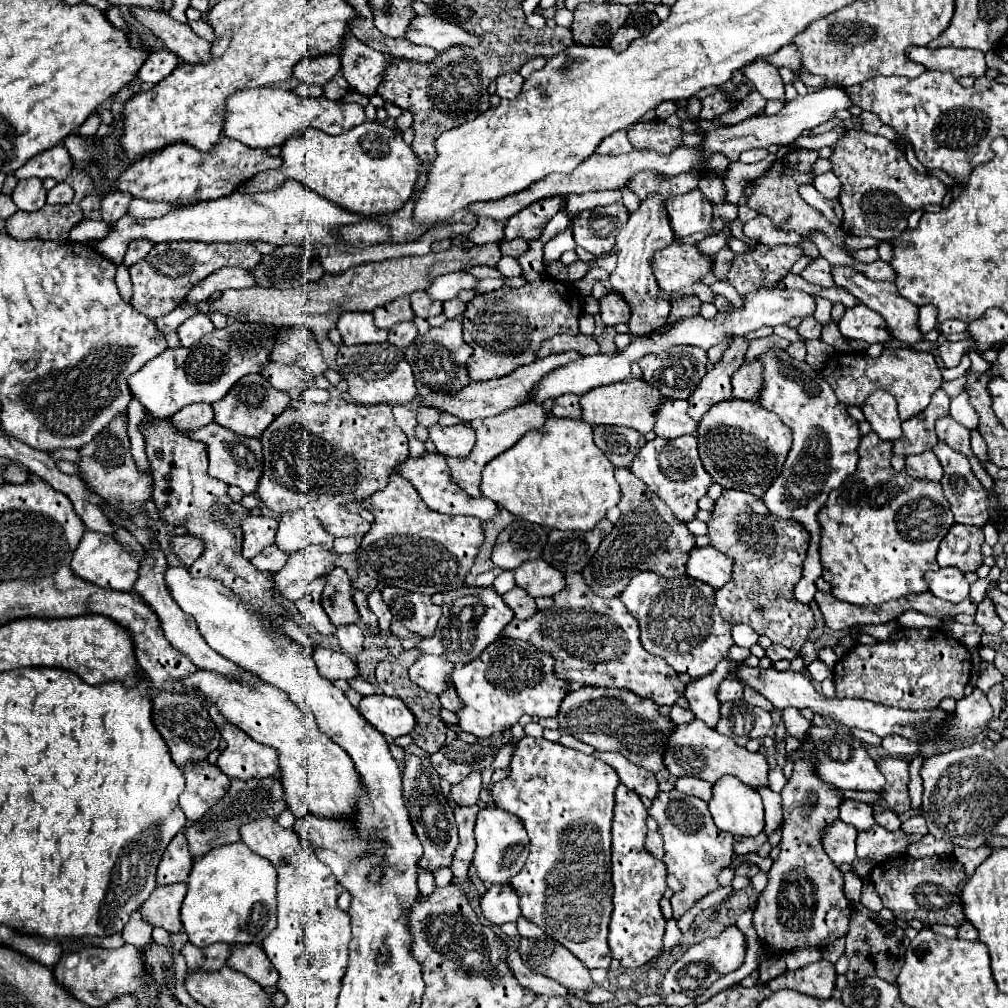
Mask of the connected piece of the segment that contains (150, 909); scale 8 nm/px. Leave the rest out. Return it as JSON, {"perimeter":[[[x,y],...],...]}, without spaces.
{"perimeter":[[[187,884],[157,886],[153,894],[141,904],[141,916],[147,924],[161,926],[167,932],[179,932],[181,926],[181,902],[187,894]]]}

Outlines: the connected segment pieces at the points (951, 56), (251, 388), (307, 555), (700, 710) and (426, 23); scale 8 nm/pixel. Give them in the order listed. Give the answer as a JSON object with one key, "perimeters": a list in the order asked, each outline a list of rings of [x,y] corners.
{"perimeters":[[[[909,46],[905,50],[911,62],[923,64],[927,70],[951,72],[955,78],[973,76],[981,78],[987,70],[985,56],[979,50],[961,50],[961,48],[925,48],[925,46]]],[[[247,374],[245,378],[237,380],[233,384],[233,388],[229,390],[229,394],[225,394],[225,398],[221,398],[221,402],[213,404],[213,412],[215,412],[215,422],[235,430],[237,434],[245,434],[245,436],[253,436],[259,438],[263,434],[263,430],[291,404],[291,398],[287,396],[287,392],[277,390],[273,386],[269,386],[265,382],[265,378],[261,378],[261,374]]],[[[307,546],[289,556],[287,564],[275,574],[275,586],[285,600],[297,602],[305,596],[307,584],[335,568],[339,554],[323,546]]],[[[733,644],[729,648],[729,654],[723,658],[723,662],[719,662],[717,670],[705,678],[693,680],[687,684],[685,688],[685,700],[689,704],[689,710],[695,714],[695,718],[701,718],[709,728],[715,728],[715,724],[719,722],[719,702],[717,702],[717,682],[727,676],[727,668],[731,660],[745,660],[745,648],[739,648],[737,644]]],[[[413,16],[405,38],[413,44],[429,46],[433,50],[447,50],[455,44],[473,48],[479,44],[479,38],[465,34],[465,30],[461,30],[459,26],[443,22],[435,16]]]]}

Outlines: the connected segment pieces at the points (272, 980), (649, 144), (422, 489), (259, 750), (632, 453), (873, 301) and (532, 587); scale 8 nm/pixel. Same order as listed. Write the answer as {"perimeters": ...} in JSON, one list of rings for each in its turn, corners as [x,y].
{"perimeters":[[[[235,946],[231,958],[227,960],[227,966],[243,972],[247,978],[257,982],[263,988],[275,986],[279,980],[277,970],[261,950],[261,946]]],[[[651,120],[633,124],[629,130],[629,140],[637,150],[657,150],[663,154],[669,154],[669,150],[675,150],[677,146],[683,146],[683,130],[673,128],[665,124],[663,120]]],[[[425,452],[419,458],[407,458],[405,462],[401,462],[399,466],[395,466],[395,472],[401,474],[405,480],[409,480],[413,484],[413,488],[421,494],[423,502],[431,508],[437,510],[441,514],[463,514],[463,516],[473,516],[479,520],[491,520],[497,514],[497,504],[493,504],[489,498],[481,496],[481,498],[471,498],[467,492],[463,492],[451,478],[451,470],[447,466],[447,456],[445,454],[429,454]]],[[[209,702],[207,710],[211,720],[219,728],[219,734],[227,742],[227,748],[221,752],[217,760],[217,766],[223,774],[241,780],[281,778],[277,750],[253,742],[247,734],[243,734],[243,730],[239,730],[231,722],[225,722],[225,718],[221,718],[221,714],[217,714],[217,710],[213,710]]],[[[595,426],[595,444],[607,454],[613,466],[629,468],[641,446],[647,442],[643,434],[621,426]]],[[[833,266],[831,268],[831,274],[833,274],[835,286],[845,288],[861,304],[865,304],[867,308],[875,310],[877,314],[881,314],[885,318],[885,322],[889,322],[889,330],[891,330],[891,336],[893,338],[897,338],[901,342],[907,342],[907,344],[915,344],[915,342],[921,342],[923,340],[923,334],[917,328],[917,310],[919,308],[913,306],[911,302],[905,302],[905,298],[901,298],[901,294],[897,292],[897,286],[893,286],[893,282],[877,282],[877,280],[871,280],[871,278],[863,276],[859,270],[855,270],[851,266]]],[[[529,560],[521,564],[515,574],[515,584],[523,590],[527,590],[533,598],[537,596],[553,596],[565,586],[565,578],[559,570],[553,570],[545,560]]]]}

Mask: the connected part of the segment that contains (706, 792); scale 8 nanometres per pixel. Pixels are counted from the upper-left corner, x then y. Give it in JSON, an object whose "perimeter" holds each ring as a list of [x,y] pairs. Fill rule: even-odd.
{"perimeter":[[[691,776],[679,778],[675,782],[675,788],[681,790],[683,794],[693,794],[705,802],[709,802],[709,798],[711,798],[711,784],[705,780],[699,780],[699,778],[691,778]]]}

